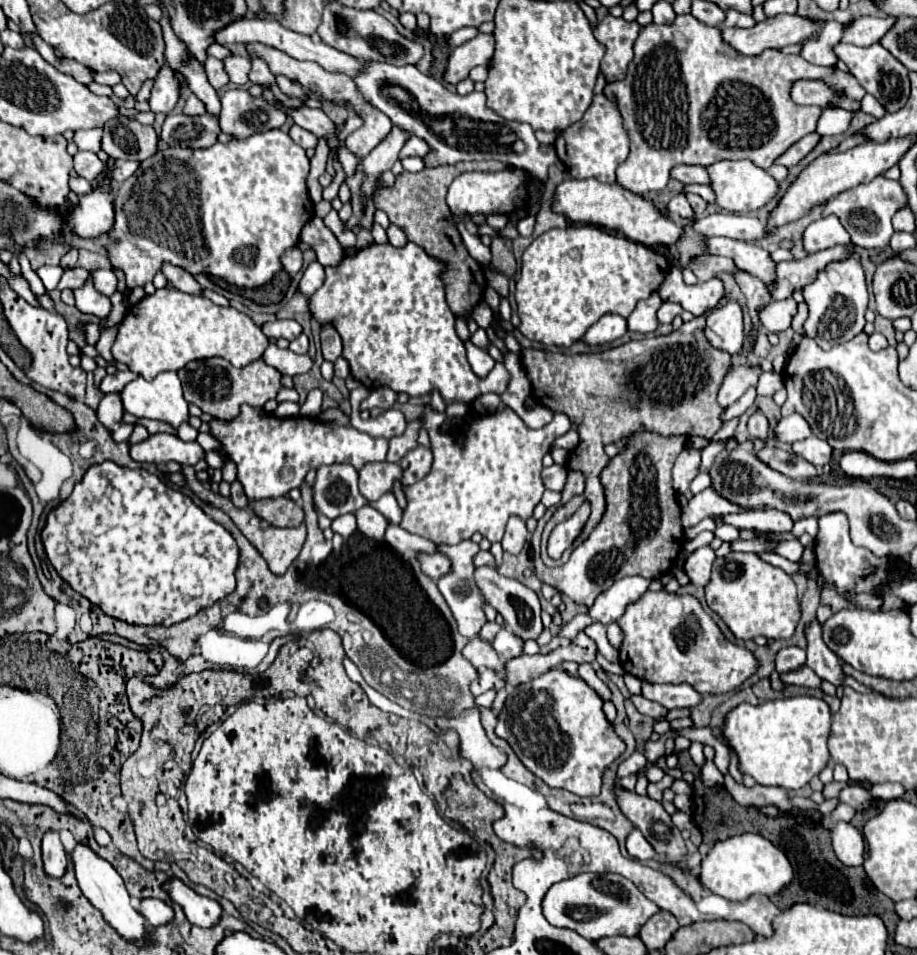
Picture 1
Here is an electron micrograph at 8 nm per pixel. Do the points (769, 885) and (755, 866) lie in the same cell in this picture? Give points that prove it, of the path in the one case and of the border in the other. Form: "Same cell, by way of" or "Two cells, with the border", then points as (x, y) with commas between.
Same cell, by way of (759, 876)

